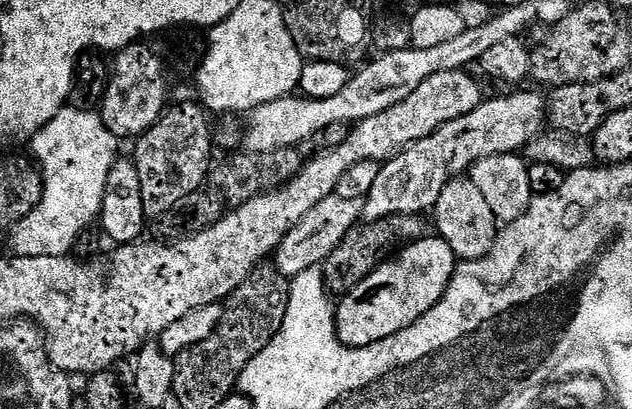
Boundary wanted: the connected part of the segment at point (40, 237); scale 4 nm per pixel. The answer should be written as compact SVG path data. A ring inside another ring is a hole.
M68 143L50 145L50 149L58 149L58 153L50 153L50 157L46 157L46 174L42 176L44 182L42 204L28 215L30 221L26 220L26 225L18 229L17 256L20 257L67 256L66 245L71 245L70 241L73 241L76 246L79 244L79 241L74 238L74 233L79 233L78 229L86 233L82 225L90 229L86 221L94 225L90 217L98 221L94 213L102 211L102 201L105 199L109 175L98 175L98 171L86 171L86 175L76 173L76 169L80 169L78 155L70 153Z

